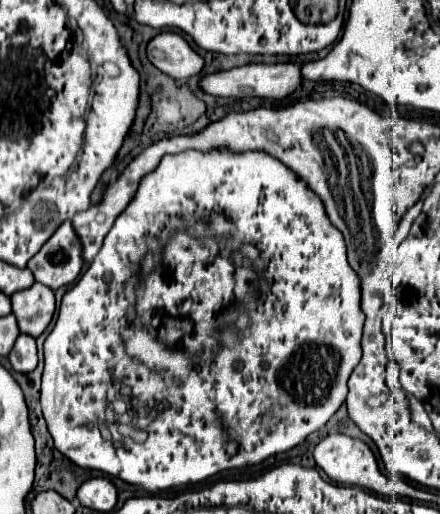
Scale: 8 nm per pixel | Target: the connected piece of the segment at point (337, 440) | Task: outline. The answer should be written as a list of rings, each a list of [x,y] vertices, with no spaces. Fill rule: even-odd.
[[[328,434],[326,438],[322,438],[316,448],[314,448],[314,460],[316,464],[326,472],[326,476],[337,484],[354,484],[354,486],[362,486],[368,488],[370,492],[382,494],[382,496],[394,496],[394,488],[392,484],[388,484],[388,478],[378,470],[376,458],[372,456],[372,450],[356,438],[350,438],[346,434]]]

